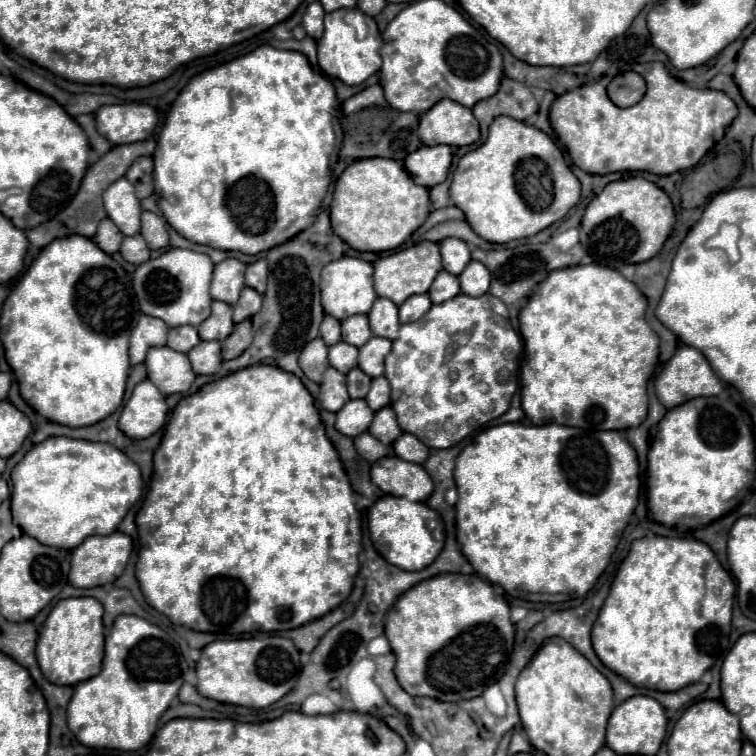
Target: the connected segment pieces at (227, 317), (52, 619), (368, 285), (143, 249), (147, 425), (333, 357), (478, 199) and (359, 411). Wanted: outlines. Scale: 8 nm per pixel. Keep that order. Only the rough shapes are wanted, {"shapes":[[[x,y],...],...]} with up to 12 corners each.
{"shapes":[[[212,303],[198,327],[200,339],[224,341],[234,329],[232,305]],[[56,603],[40,629],[36,659],[54,685],[100,673],[102,605]],[[342,257],[322,269],[324,311],[344,321],[378,297],[368,261]],[[142,235],[124,237],[120,253],[132,265],[150,259]],[[152,381],[134,387],[118,419],[132,439],[166,423],[168,405]],[[344,341],[328,349],[328,361],[344,375],[358,363],[358,349]],[[496,117],[452,173],[490,243],[536,235],[580,199],[540,129]],[[364,399],[336,413],[336,429],[346,437],[368,431],[374,419]]]}

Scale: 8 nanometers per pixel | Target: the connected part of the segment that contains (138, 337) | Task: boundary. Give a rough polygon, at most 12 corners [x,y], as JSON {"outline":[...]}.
{"outline":[[140,315],[130,335],[130,363],[166,345],[168,325]]}

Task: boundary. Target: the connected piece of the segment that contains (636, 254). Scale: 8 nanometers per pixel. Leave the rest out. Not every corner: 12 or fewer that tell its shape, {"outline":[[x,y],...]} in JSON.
{"outline":[[642,177],[612,181],[580,225],[598,265],[660,253],[670,197]]}

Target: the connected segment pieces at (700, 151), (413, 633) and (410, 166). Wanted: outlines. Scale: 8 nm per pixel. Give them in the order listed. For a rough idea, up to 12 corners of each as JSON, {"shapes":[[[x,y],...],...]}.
{"shapes":[[[662,63],[556,97],[550,123],[586,173],[694,167],[738,115]],[[441,573],[398,597],[386,639],[406,693],[482,695],[514,623],[500,587]],[[422,145],[406,171],[422,187],[448,177],[448,145]]]}

